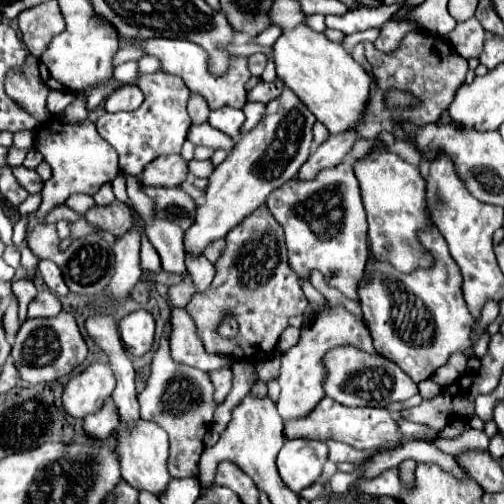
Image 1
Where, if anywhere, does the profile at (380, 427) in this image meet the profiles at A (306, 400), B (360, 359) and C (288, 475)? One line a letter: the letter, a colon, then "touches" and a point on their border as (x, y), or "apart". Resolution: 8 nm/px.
A: touches (308, 415)
B: touches (353, 406)
C: touches (306, 438)

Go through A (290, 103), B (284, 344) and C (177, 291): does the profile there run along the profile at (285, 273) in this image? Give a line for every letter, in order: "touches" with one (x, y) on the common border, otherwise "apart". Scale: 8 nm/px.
A: touches (242, 219)
B: touches (280, 335)
C: touches (190, 300)

